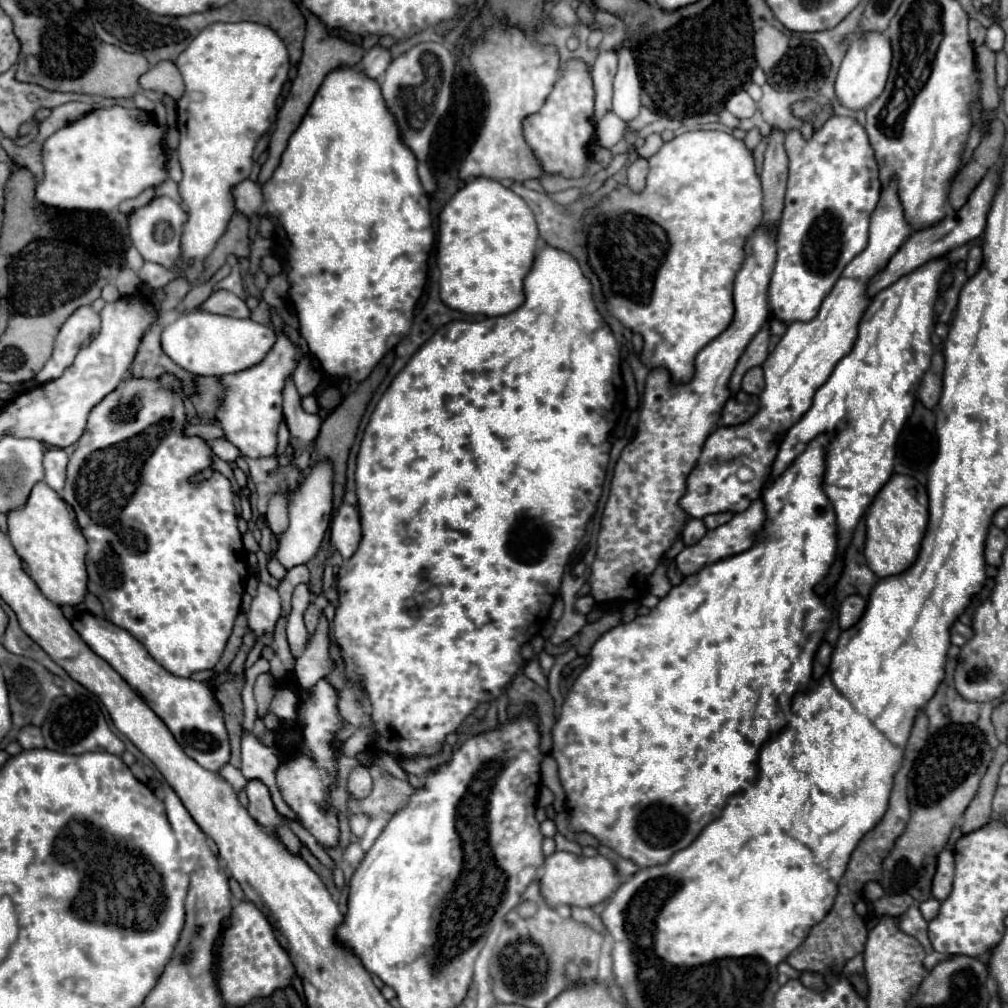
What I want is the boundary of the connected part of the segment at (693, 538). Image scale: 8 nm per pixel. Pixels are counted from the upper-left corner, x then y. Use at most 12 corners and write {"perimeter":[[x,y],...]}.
{"perimeter":[[690,519],[682,531],[686,547],[704,537],[702,519]]}

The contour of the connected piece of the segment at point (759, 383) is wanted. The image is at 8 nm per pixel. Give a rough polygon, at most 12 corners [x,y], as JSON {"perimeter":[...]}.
{"perimeter":[[752,367],[742,379],[742,391],[760,395],[762,367]]}

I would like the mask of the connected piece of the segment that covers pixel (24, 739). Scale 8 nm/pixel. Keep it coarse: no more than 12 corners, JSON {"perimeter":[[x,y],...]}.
{"perimeter":[[40,727],[20,729],[18,743],[24,749],[44,747]]}

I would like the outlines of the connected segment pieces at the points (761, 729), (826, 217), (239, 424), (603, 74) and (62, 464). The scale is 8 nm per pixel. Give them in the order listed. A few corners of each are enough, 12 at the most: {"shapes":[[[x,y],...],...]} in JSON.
{"shapes":[[[816,437],[756,543],[592,645],[574,833],[664,865],[752,797],[836,561]],[[864,125],[784,131],[768,301],[812,321],[868,245],[880,197]],[[280,331],[258,365],[224,375],[218,409],[244,457],[270,457],[298,349]],[[598,49],[592,69],[596,119],[610,111],[618,53]],[[64,449],[44,453],[46,483],[60,491],[66,481]]]}

